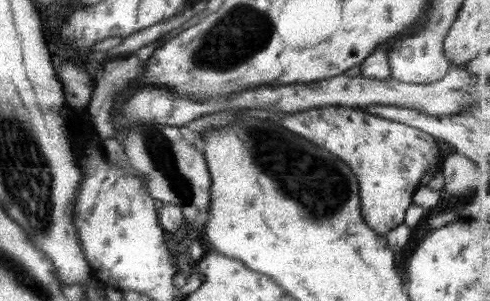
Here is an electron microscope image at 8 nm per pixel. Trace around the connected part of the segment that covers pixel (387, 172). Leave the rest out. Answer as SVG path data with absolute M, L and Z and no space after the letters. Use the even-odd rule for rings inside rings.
M342 105L312 107L299 113L291 112L281 119L280 126L347 163L357 176L363 220L382 237L404 222L405 211L412 203L411 196L421 185L424 173L441 167L441 143L432 135L361 108Z

